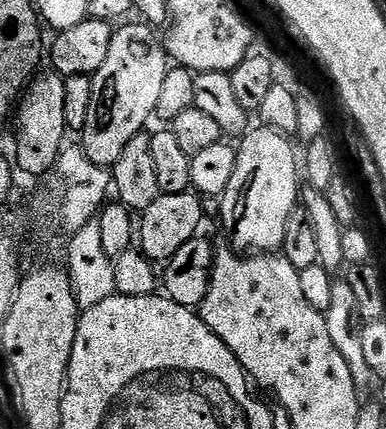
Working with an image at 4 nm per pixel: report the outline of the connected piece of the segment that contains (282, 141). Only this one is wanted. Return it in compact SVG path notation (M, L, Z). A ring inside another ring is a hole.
M264 127L250 128L240 138L241 145L236 146L237 162L235 175L231 175L231 183L227 183L227 191L220 198L221 221L229 228L233 236L232 248L241 255L273 255L281 249L285 238L287 219L299 205L299 153L293 150L293 145L284 133Z

